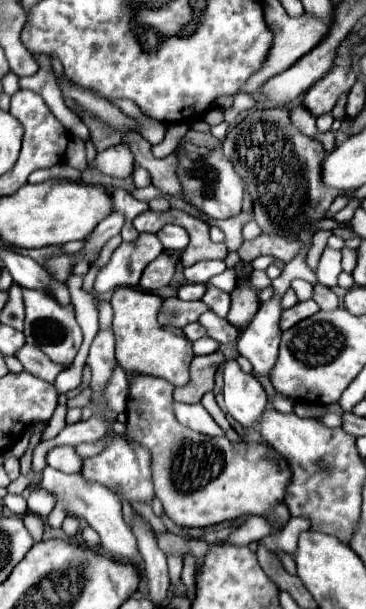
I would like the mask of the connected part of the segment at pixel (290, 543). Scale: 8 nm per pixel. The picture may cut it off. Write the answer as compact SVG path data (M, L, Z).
M301 516L299 518L291 518L289 524L285 524L285 528L281 532L263 538L263 544L269 550L283 550L287 554L295 554L295 550L297 550L297 536L303 530L309 530L309 520L303 520Z

